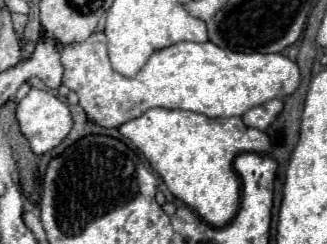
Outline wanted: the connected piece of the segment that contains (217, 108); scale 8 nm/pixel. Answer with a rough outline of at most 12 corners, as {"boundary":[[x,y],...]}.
{"boundary":[[104,33],[62,51],[88,121],[236,117],[301,78],[284,53],[180,41],[128,79]]}

